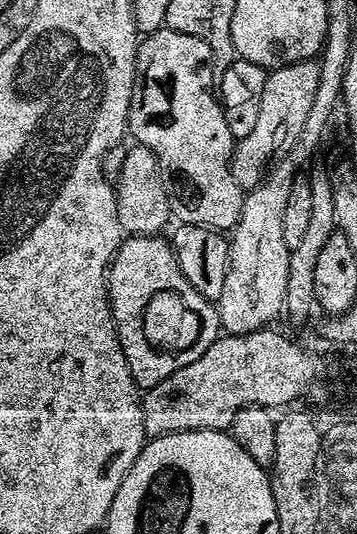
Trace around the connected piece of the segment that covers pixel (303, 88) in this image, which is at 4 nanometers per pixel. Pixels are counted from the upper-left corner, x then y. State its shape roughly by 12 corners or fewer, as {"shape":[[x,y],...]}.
{"shape":[[319,63],[268,73],[257,125],[231,152],[244,191],[297,140]]}

